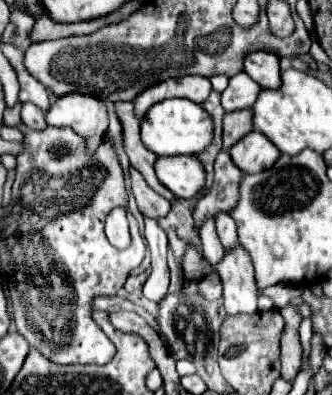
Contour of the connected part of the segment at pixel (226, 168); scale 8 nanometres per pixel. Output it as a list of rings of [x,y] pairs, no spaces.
[[[219,152],[215,160],[215,180],[213,186],[207,190],[203,198],[195,204],[195,232],[199,234],[201,224],[205,218],[215,218],[219,212],[231,214],[239,200],[239,182],[243,178],[243,172],[233,164],[231,156],[227,152]]]

